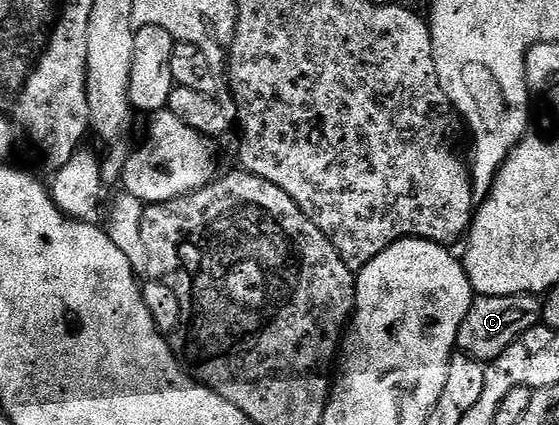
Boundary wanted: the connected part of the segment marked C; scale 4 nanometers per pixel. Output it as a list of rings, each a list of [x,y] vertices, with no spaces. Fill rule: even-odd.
[[[513,293],[509,297],[489,297],[475,295],[469,305],[469,313],[465,313],[465,321],[461,321],[461,329],[455,338],[455,346],[460,352],[486,365],[492,363],[517,337],[529,333],[529,329],[540,326],[543,318],[543,305],[538,295]]]

